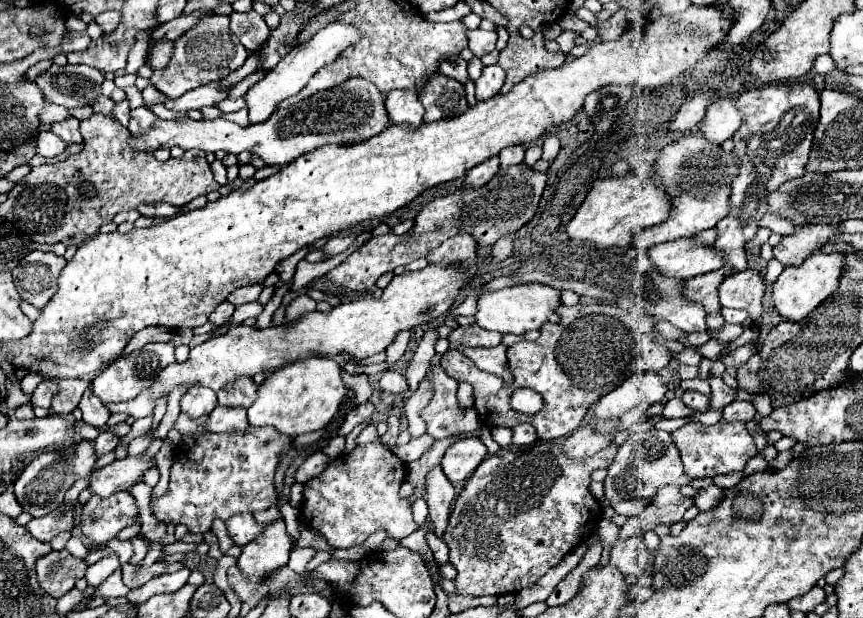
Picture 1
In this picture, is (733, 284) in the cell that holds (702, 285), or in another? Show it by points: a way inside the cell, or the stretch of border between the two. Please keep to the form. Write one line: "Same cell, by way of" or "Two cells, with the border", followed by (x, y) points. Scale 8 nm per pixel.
Two cells, with the border (721, 308), (718, 289), (720, 283), (723, 283), (723, 280), (729, 274), (731, 274)

